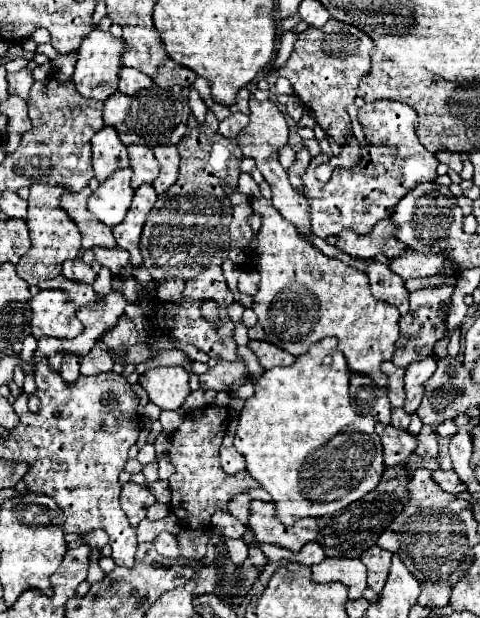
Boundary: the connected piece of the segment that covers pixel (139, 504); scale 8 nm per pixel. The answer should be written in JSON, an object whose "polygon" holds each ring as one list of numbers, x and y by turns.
{"polygon":[[127,483,121,489,121,507,127,515,127,519,131,521,131,527,137,527,141,523,141,519,145,519,147,507,155,503,155,497,151,495,151,491,143,485,135,485,135,483]]}

